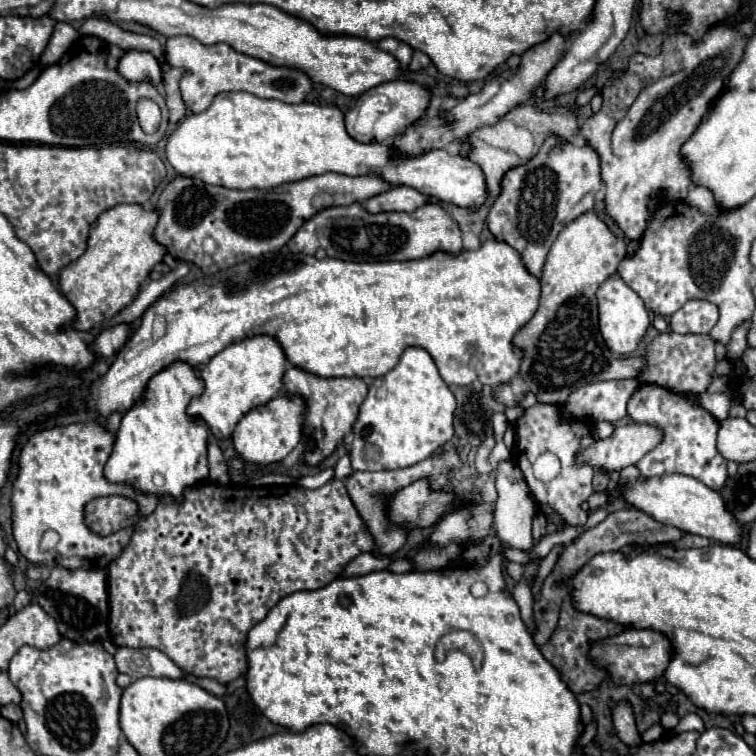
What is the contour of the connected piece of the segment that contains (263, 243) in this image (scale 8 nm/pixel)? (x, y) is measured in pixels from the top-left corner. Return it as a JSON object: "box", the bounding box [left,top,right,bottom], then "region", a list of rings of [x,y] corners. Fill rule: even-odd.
{"box":[154,172,392,274],"region":[[[326,172],[320,176],[310,176],[304,180],[296,180],[296,182],[288,182],[282,186],[276,186],[272,190],[230,190],[224,186],[210,186],[204,184],[202,180],[196,178],[186,178],[186,176],[178,176],[176,180],[168,182],[166,188],[162,190],[158,202],[156,202],[156,212],[158,212],[158,224],[154,228],[154,240],[158,244],[162,244],[164,248],[168,248],[168,252],[176,258],[176,260],[184,260],[184,262],[192,262],[196,264],[204,274],[212,274],[224,268],[230,268],[232,264],[240,264],[248,258],[256,258],[262,256],[266,252],[278,252],[296,232],[298,228],[304,224],[304,220],[310,220],[316,212],[324,210],[324,208],[332,208],[332,206],[348,206],[354,202],[366,202],[368,198],[390,190],[392,184],[388,184],[386,180],[382,180],[376,174],[368,174],[368,176],[344,176],[344,174],[334,174],[334,172]],[[206,238],[212,238],[216,242],[216,250],[212,254],[204,252],[202,242]]]}

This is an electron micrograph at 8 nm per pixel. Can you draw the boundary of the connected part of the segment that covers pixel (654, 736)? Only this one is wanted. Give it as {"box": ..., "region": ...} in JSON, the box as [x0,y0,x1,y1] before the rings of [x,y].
{"box":[641,724,665,743],"region":[[[655,724],[646,732],[641,735],[642,743],[652,742],[654,740],[658,740],[665,735],[665,729],[661,726],[661,724]]]}

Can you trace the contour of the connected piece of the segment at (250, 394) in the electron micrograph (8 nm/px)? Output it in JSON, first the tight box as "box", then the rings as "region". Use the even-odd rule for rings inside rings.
{"box":[186,336,286,440],"region":[[[254,336],[230,344],[220,354],[216,354],[204,370],[200,370],[204,392],[192,398],[186,412],[190,418],[204,420],[218,440],[226,440],[232,436],[236,424],[246,412],[256,406],[268,404],[268,400],[272,400],[282,390],[284,370],[286,356],[272,336]]]}

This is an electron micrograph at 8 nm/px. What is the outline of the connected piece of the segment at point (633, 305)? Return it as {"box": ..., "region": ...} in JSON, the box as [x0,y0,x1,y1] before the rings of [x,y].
{"box":[596,274,650,354],"region":[[[612,274],[600,288],[596,290],[598,298],[598,322],[600,322],[600,334],[608,348],[616,354],[630,354],[636,350],[638,342],[644,338],[646,328],[650,324],[648,312],[640,296],[624,284],[624,280],[618,274]]]}

